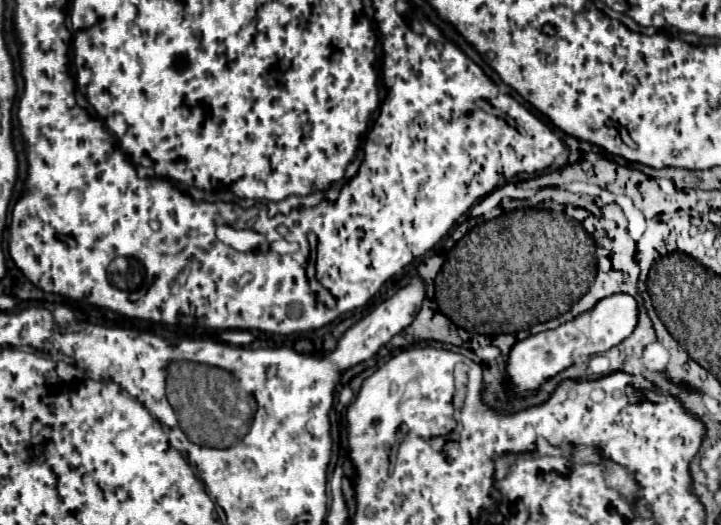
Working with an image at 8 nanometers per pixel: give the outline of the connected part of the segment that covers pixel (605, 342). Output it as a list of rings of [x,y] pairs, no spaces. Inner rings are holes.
[[[627,293],[609,295],[609,297],[601,299],[593,309],[559,325],[557,329],[543,331],[543,333],[537,333],[537,335],[531,335],[531,337],[519,341],[511,349],[509,361],[507,361],[509,383],[515,385],[517,395],[529,397],[535,393],[535,389],[543,381],[547,381],[549,377],[553,377],[553,375],[561,373],[563,369],[567,369],[569,365],[573,365],[573,361],[579,355],[597,355],[597,353],[605,353],[611,347],[619,345],[623,339],[627,339],[633,333],[637,321],[639,321],[639,307],[633,297],[629,297]]]

